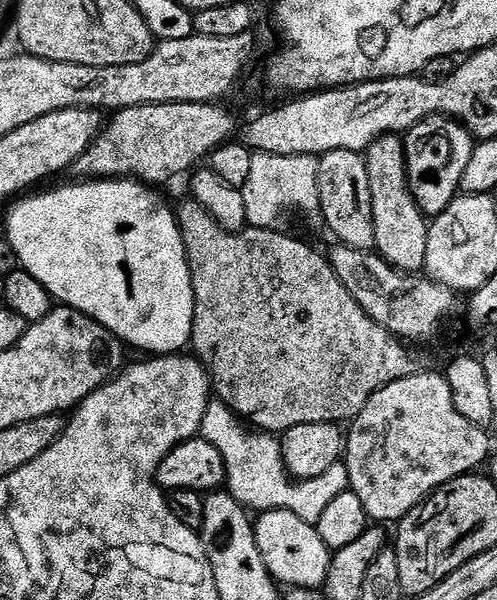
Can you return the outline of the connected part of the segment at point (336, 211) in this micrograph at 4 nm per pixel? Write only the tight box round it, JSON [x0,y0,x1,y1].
[318,150,375,251]

